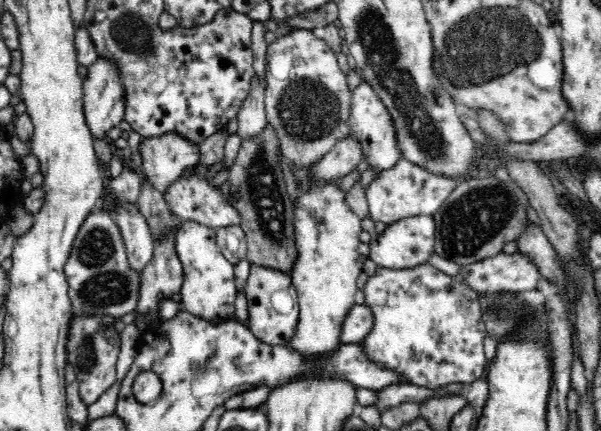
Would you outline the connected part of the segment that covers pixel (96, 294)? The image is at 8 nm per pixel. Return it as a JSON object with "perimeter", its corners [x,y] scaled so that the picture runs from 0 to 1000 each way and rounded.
{"perimeter":[[[161,483],[143,503],[123,557],[106,636],[115,664],[111,684],[123,738],[156,733],[166,740],[175,731],[200,735],[226,719],[235,640],[216,622],[198,524],[180,492]]]}

